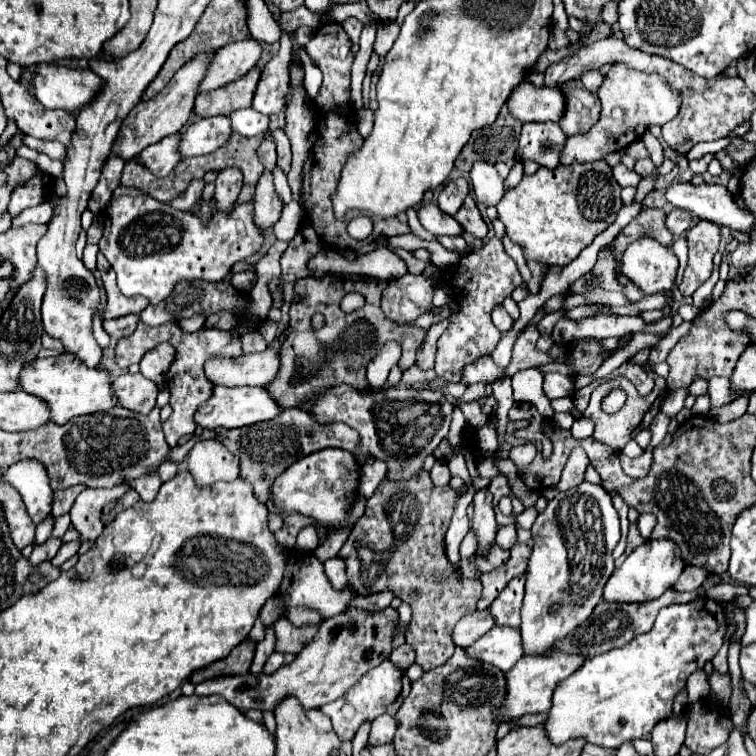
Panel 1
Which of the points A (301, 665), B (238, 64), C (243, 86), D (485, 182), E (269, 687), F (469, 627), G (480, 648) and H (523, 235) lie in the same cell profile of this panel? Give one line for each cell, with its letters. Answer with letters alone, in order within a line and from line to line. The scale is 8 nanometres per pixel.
A E
B
C
D
F
G
H

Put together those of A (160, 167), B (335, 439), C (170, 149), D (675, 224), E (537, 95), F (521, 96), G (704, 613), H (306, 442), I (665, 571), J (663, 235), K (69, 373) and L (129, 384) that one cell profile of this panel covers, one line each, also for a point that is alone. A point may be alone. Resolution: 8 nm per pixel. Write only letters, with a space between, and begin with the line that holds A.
A C
B H
D
E F
G
I
J
K
L

